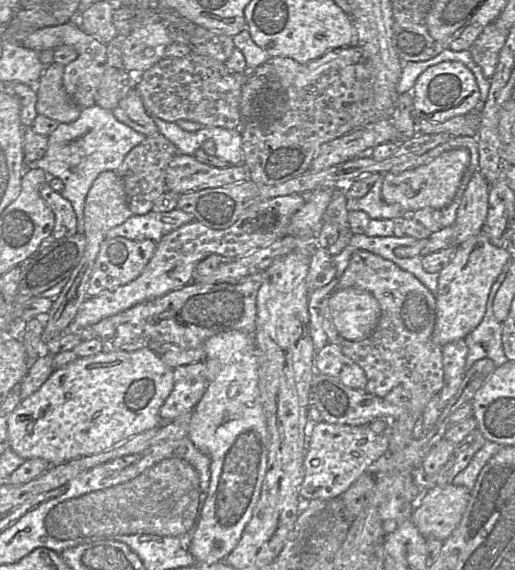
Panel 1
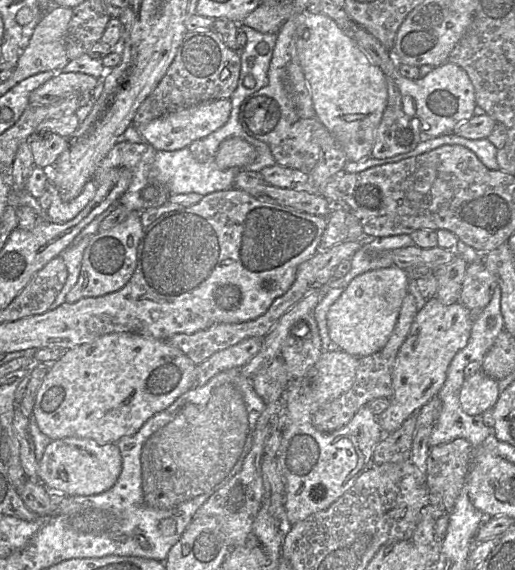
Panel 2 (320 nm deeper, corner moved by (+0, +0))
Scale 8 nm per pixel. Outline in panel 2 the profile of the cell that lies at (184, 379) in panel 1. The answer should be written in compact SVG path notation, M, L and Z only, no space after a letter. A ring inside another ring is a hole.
M248 337L235 345L215 352L197 365L195 386L204 385L219 372L240 368L259 352L262 342L261 337Z

